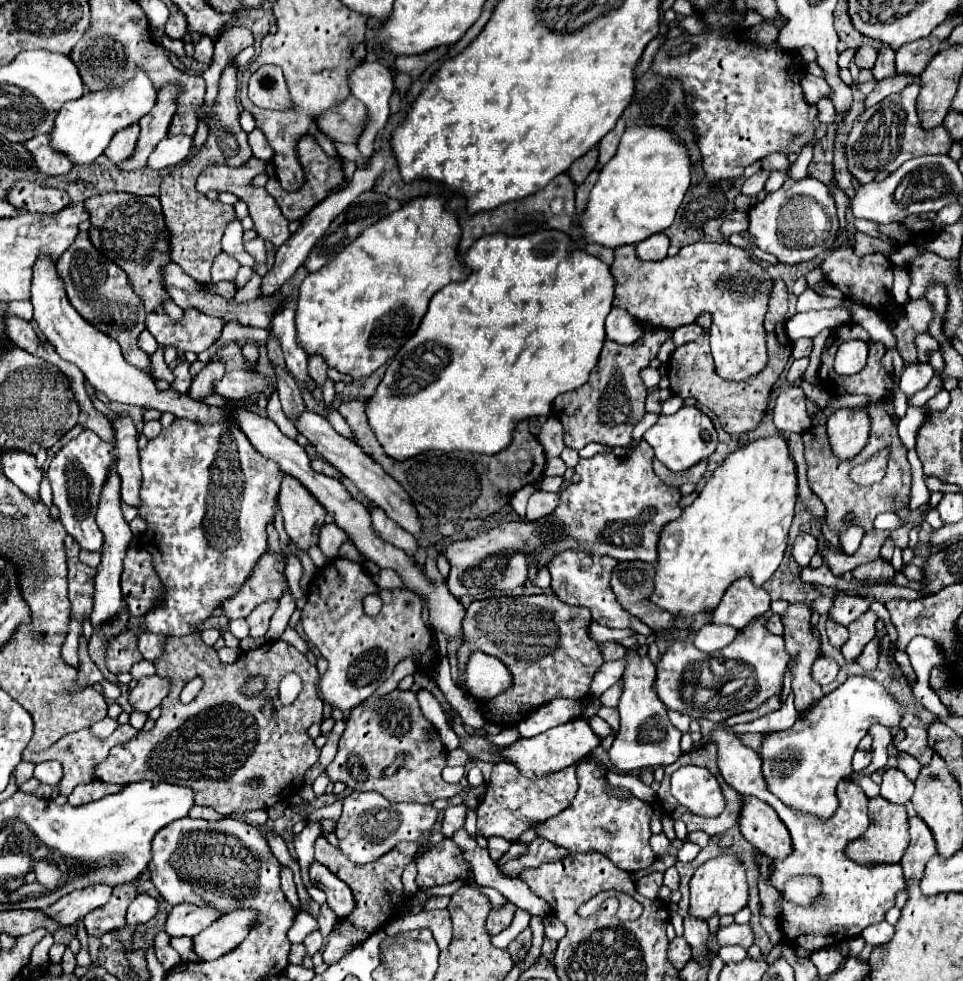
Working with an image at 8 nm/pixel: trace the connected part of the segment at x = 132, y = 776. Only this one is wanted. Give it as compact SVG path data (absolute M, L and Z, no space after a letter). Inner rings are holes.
M191 633L187 637L169 637L165 643L163 657L159 657L159 661L155 661L153 665L161 677L171 679L171 691L161 703L161 717L155 721L155 727L149 733L139 731L139 737L135 737L133 741L113 747L107 759L95 767L97 779L105 783L135 783L147 779L185 785L195 789L197 805L209 805L223 815L231 815L237 809L267 809L279 801L287 801L291 795L301 791L305 771L315 765L321 753L307 731L313 723L323 721L323 701L315 693L317 669L309 665L303 653L299 653L293 645L285 641L269 641L257 649L241 653L241 657L235 663L227 665L217 659L213 647L207 647L201 641L199 633ZM287 673L297 673L303 681L303 689L291 705L279 705L279 683ZM257 675L265 679L265 689L261 691L261 695L249 697L243 693L243 687L251 677ZM195 677L203 679L203 689L191 703L183 705L179 701L179 693L185 687L185 683L189 683ZM267 697L271 697L273 703L277 703L273 719L257 715L257 707ZM251 781L257 781L257 787L251 787Z

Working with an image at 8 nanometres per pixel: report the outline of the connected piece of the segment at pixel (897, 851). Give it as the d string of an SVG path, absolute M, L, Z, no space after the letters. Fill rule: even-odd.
M873 797L869 799L869 821L867 833L847 843L845 855L857 863L899 863L909 845L907 809L903 805L891 805L891 801L883 797Z

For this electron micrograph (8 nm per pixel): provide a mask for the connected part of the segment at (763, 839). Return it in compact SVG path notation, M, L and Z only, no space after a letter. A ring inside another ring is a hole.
M743 797L739 825L743 837L761 853L773 859L791 855L791 835L787 827L779 821L779 815L757 797Z

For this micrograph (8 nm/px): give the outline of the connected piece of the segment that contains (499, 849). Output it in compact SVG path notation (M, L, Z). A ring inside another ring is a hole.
M489 837L489 855L493 861L497 861L503 853L507 853L507 849L511 847L511 843L503 837Z

